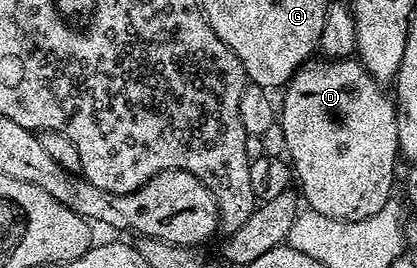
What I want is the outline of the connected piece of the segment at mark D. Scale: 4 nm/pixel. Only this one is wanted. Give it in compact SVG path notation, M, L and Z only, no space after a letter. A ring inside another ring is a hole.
M314 58L299 68L298 73L291 78L289 84L284 89L282 104L280 100L280 128L282 124L282 136L286 139L286 148L290 151L288 155L289 163L292 165L293 175L302 183L300 187L301 195L304 197L311 209L328 218L337 220L363 220L372 214L376 214L392 198L390 192L394 188L394 163L400 160L398 151L398 110L393 99L386 97L387 89L378 81L373 80L366 72L366 67L357 58L347 58L345 60L328 60L325 58Z

